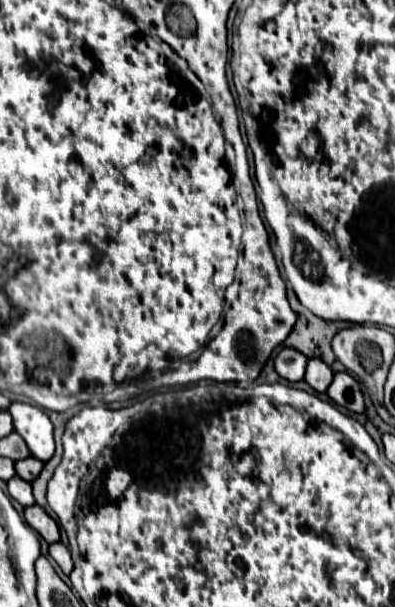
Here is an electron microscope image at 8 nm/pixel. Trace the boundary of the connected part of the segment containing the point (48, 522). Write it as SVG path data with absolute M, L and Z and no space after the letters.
M32 504L32 506L24 508L24 518L48 544L60 540L60 528L58 528L56 520L50 518L46 514L46 510L40 508L38 504Z

